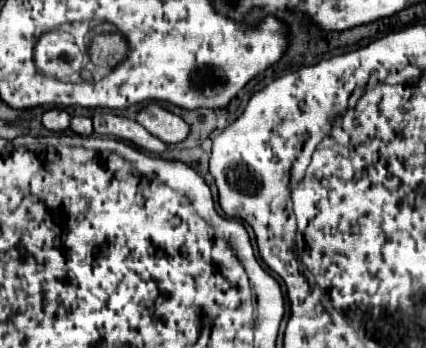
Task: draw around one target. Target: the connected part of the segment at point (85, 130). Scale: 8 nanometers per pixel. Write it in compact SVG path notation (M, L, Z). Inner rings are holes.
M72 116L70 130L74 134L80 134L80 136L90 136L94 132L92 130L92 120L90 118L84 118L84 116Z

